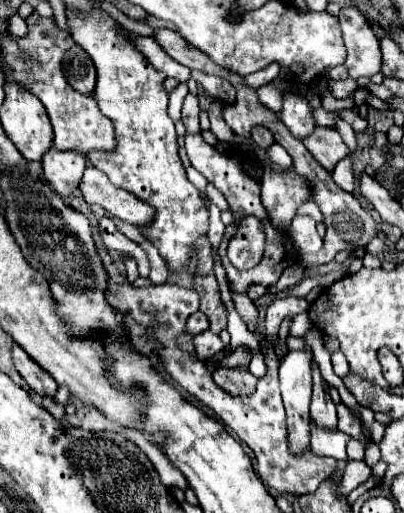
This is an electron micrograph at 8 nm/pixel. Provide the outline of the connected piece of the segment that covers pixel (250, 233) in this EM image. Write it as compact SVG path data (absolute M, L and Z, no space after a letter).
M245 216L235 234L229 240L227 256L231 264L239 270L251 270L257 266L265 252L265 230L255 216Z

